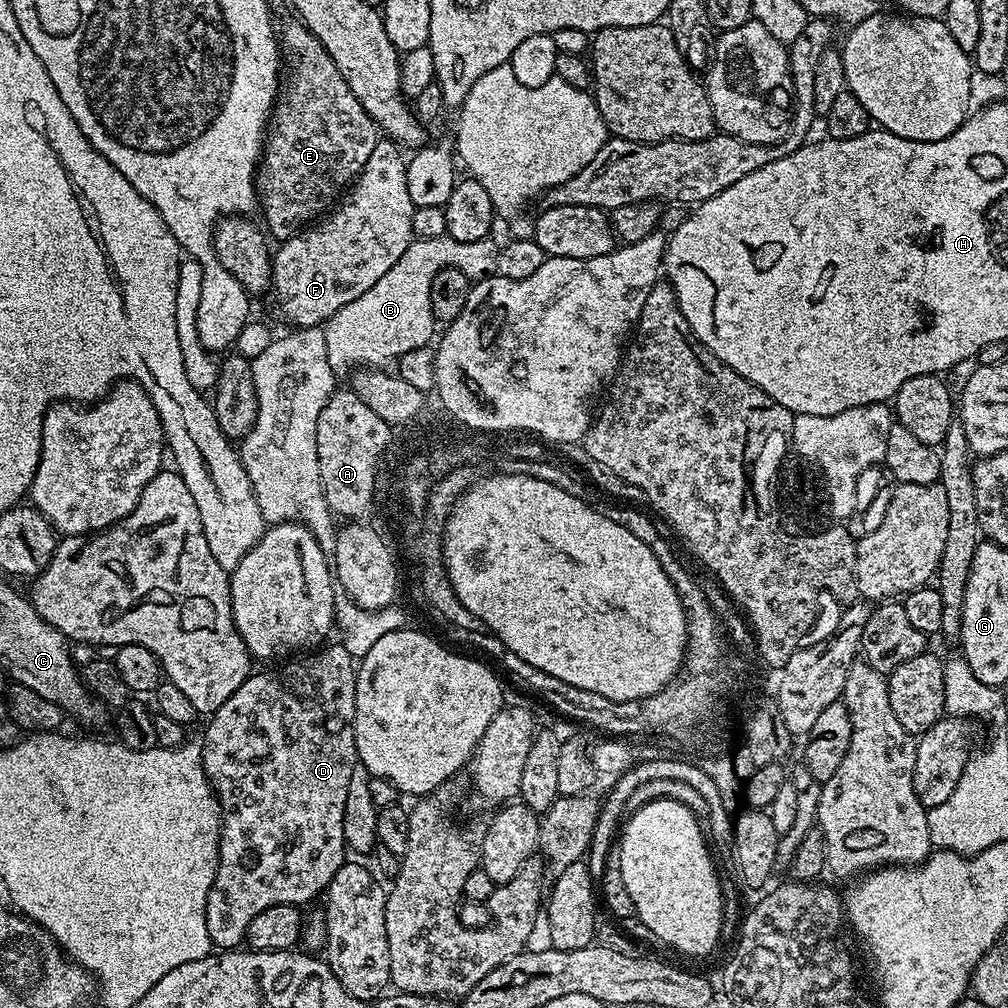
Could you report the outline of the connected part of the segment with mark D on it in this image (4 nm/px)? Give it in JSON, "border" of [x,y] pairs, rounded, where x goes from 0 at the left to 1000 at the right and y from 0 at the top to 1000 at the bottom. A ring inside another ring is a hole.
{"border":[[[332,637],[332,638],[333,638],[333,639],[329,639],[329,638],[326,638],[326,639],[325,639],[325,640],[324,640],[324,641],[321,641],[321,642],[318,642],[318,643],[317,643],[317,644],[316,644],[316,645],[313,645],[313,646],[311,646],[311,647],[310,647],[310,648],[309,648],[309,649],[302,649],[302,650],[299,650],[299,651],[298,651],[298,652],[297,652],[297,653],[294,653],[294,654],[298,654],[298,653],[299,653],[299,655],[294,655],[294,654],[291,654],[291,655],[290,655],[290,656],[289,656],[289,657],[286,657],[286,658],[290,658],[290,657],[291,657],[291,659],[286,659],[286,660],[284,660],[284,661],[283,661],[283,663],[278,663],[278,664],[276,664],[276,665],[275,665],[275,667],[254,667],[254,668],[252,668],[252,669],[251,669],[251,671],[250,671],[250,668],[249,668],[249,669],[246,669],[246,670],[243,670],[243,673],[242,673],[242,676],[241,676],[241,677],[239,677],[239,678],[238,678],[238,680],[237,680],[237,681],[236,681],[236,685],[232,685],[232,686],[231,686],[231,687],[229,687],[229,688],[228,688],[228,688],[227,688],[227,690],[226,690],[226,691],[225,691],[225,692],[224,692],[224,696],[220,696],[220,700],[216,700],[216,704],[215,704],[215,705],[214,705],[214,706],[211,706],[211,707],[209,707],[209,710],[208,710],[208,713],[207,713],[207,714],[210,714],[210,715],[208,715],[208,716],[207,716],[207,718],[206,718],[206,723],[204,723],[204,724],[203,724],[203,726],[202,726],[202,734],[201,734],[201,733],[200,733],[200,741],[199,741],[199,744],[198,744],[198,751],[199,751],[199,752],[200,752],[200,756],[201,756],[201,757],[202,757],[202,766],[203,766],[203,768],[204,768],[204,769],[206,769],[206,775],[208,775],[208,777],[210,777],[210,784],[211,784],[211,786],[213,786],[213,788],[214,788],[214,795],[216,795],[216,796],[217,796],[217,797],[218,797],[218,846],[217,846],[217,847],[216,847],[216,859],[215,859],[215,860],[214,860],[214,866],[213,866],[213,867],[212,867],[212,875],[211,875],[211,876],[210,876],[210,878],[209,878],[209,879],[208,879],[208,887],[207,887],[207,888],[206,888],[206,890],[205,890],[205,891],[204,891],[204,923],[205,923],[205,924],[206,924],[206,926],[207,926],[207,927],[208,927],[208,931],[209,931],[209,932],[210,932],[210,935],[211,935],[211,938],[213,938],[213,939],[214,939],[214,940],[215,940],[215,941],[218,941],[218,942],[230,942],[230,941],[233,941],[233,940],[234,940],[234,939],[235,939],[235,938],[238,938],[238,938],[241,938],[241,937],[242,937],[242,936],[243,936],[243,933],[244,933],[244,930],[245,930],[245,927],[246,927],[246,920],[247,920],[247,919],[248,919],[248,915],[252,915],[252,910],[253,910],[253,909],[255,909],[255,908],[256,908],[256,907],[260,907],[260,903],[264,903],[264,902],[265,902],[265,901],[267,901],[267,900],[268,900],[268,899],[276,899],[276,898],[277,898],[277,897],[293,897],[293,898],[295,898],[295,899],[302,899],[302,896],[304,896],[304,895],[305,895],[305,893],[310,893],[310,892],[312,892],[312,891],[313,891],[313,889],[313,889],[313,888],[315,888],[315,887],[316,887],[316,885],[317,885],[317,888],[318,888],[318,886],[320,886],[320,885],[321,885],[321,884],[322,884],[322,882],[324,882],[324,880],[325,880],[325,877],[326,877],[326,875],[328,875],[328,873],[329,873],[329,872],[330,872],[330,871],[331,871],[331,867],[335,867],[335,863],[336,863],[336,862],[337,862],[337,861],[338,861],[338,860],[339,860],[339,858],[340,858],[340,857],[341,857],[341,856],[343,856],[343,849],[341,849],[341,845],[342,845],[342,846],[343,846],[343,838],[342,838],[342,835],[341,835],[341,829],[340,829],[340,805],[341,805],[341,803],[342,803],[342,801],[343,801],[343,788],[344,788],[344,784],[345,784],[345,783],[346,783],[346,779],[347,779],[347,768],[349,768],[349,767],[350,767],[350,763],[351,763],[351,760],[352,760],[352,759],[353,759],[353,757],[354,757],[354,756],[355,756],[355,751],[354,751],[354,748],[353,748],[353,724],[352,724],[352,721],[351,721],[351,715],[352,715],[352,712],[353,712],[353,665],[354,665],[354,660],[353,660],[353,659],[352,659],[352,658],[351,658],[351,652],[349,652],[349,651],[348,651],[348,649],[347,649],[347,648],[345,648],[345,647],[344,647],[344,646],[343,646],[343,644],[341,644],[341,641],[340,641],[340,638],[337,638],[337,637]]]}

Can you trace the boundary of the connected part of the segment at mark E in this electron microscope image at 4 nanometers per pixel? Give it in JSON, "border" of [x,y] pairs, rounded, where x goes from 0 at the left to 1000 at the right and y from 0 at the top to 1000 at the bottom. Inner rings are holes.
{"border":[[[291,22],[282,29],[279,27],[276,39],[284,57],[285,70],[287,67],[290,72],[287,75],[285,72],[277,88],[264,128],[260,162],[254,168],[254,188],[260,210],[262,206],[260,220],[265,233],[271,239],[281,240],[311,220],[316,219],[334,201],[338,191],[363,165],[363,157],[367,157],[367,149],[371,149],[375,138],[375,128],[367,113],[363,113],[359,101],[351,97],[351,89],[343,85],[343,77],[339,77],[335,65],[331,65],[331,58],[323,54],[319,42],[312,38],[312,34],[303,24]]]}

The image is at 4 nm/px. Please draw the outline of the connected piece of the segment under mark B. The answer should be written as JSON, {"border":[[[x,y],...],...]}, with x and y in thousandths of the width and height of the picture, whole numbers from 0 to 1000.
{"border":[[[442,232],[426,238],[410,237],[403,252],[399,252],[399,256],[395,256],[395,260],[391,260],[391,264],[387,264],[387,268],[383,268],[383,272],[379,272],[379,276],[375,276],[375,280],[371,280],[367,288],[363,288],[363,292],[351,296],[351,300],[343,300],[339,308],[335,308],[321,318],[319,324],[323,335],[323,351],[330,370],[338,371],[337,369],[344,367],[345,361],[377,363],[384,356],[395,357],[404,348],[422,344],[426,340],[424,337],[429,333],[429,325],[431,326],[427,308],[427,284],[431,280],[431,272],[435,272],[435,268],[439,266],[453,266],[469,280],[489,273],[492,270],[493,247],[488,246],[488,241],[487,237],[483,237],[459,242],[447,238]]]}

